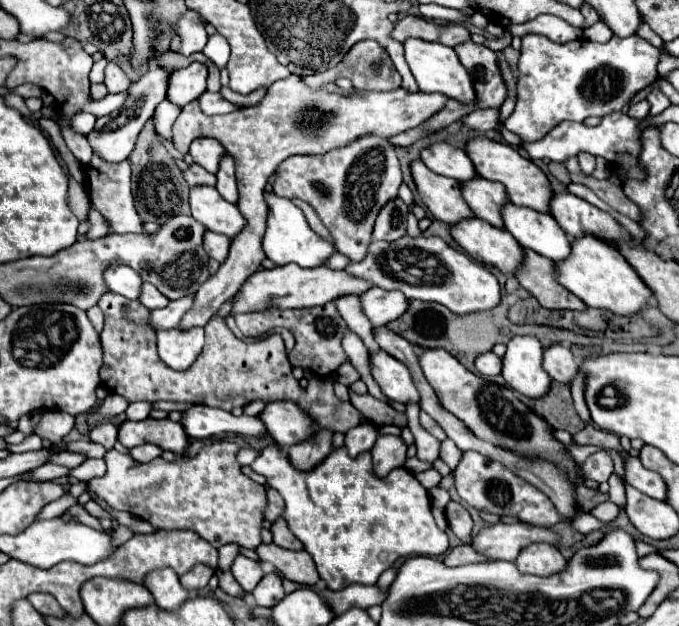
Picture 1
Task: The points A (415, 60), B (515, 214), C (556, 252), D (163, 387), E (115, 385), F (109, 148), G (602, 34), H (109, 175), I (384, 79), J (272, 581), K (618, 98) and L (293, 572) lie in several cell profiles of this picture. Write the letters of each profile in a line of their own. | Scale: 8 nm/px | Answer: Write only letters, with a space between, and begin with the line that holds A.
A
B C
D E
F
G
H
I
J
K
L

